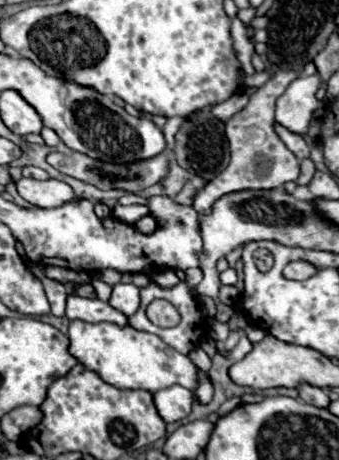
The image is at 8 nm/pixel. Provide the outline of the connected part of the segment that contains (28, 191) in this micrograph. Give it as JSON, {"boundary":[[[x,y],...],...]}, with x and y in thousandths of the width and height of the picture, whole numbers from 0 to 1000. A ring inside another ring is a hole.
{"boundary":[[[56,389],[50,398],[50,415],[68,433],[80,433],[86,441],[127,450],[127,454],[150,454],[150,450],[180,450],[186,441],[221,437],[221,420],[215,411],[168,389],[139,389],[139,393],[109,393],[109,389]]]}

